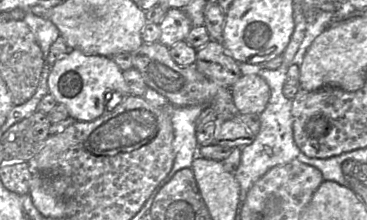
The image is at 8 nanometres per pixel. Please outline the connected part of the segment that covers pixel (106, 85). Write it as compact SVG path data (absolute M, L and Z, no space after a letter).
M77 49L54 63L48 77L48 87L57 103L66 106L69 116L81 122L94 121L102 116L107 111L106 103L111 100L112 92L119 93L122 99L131 95L123 71L110 57L87 55Z

